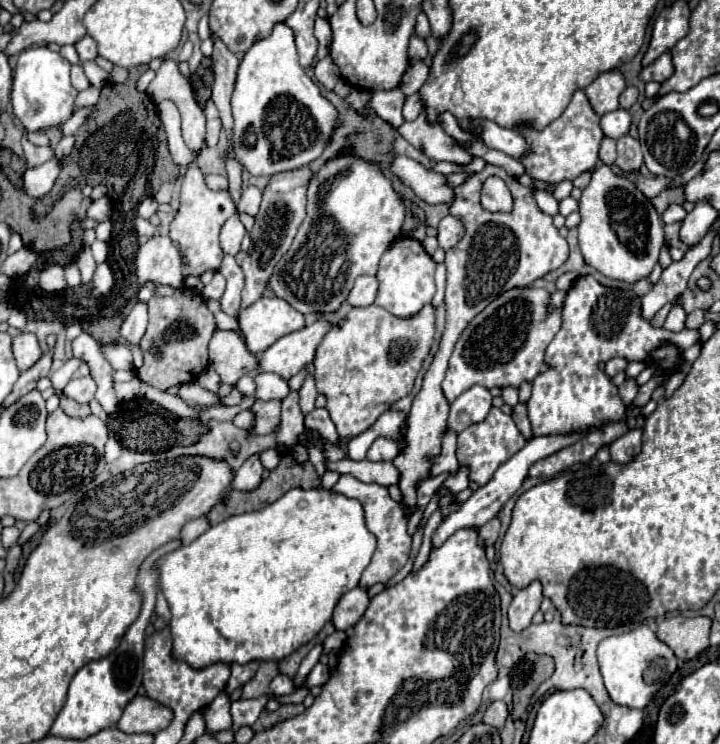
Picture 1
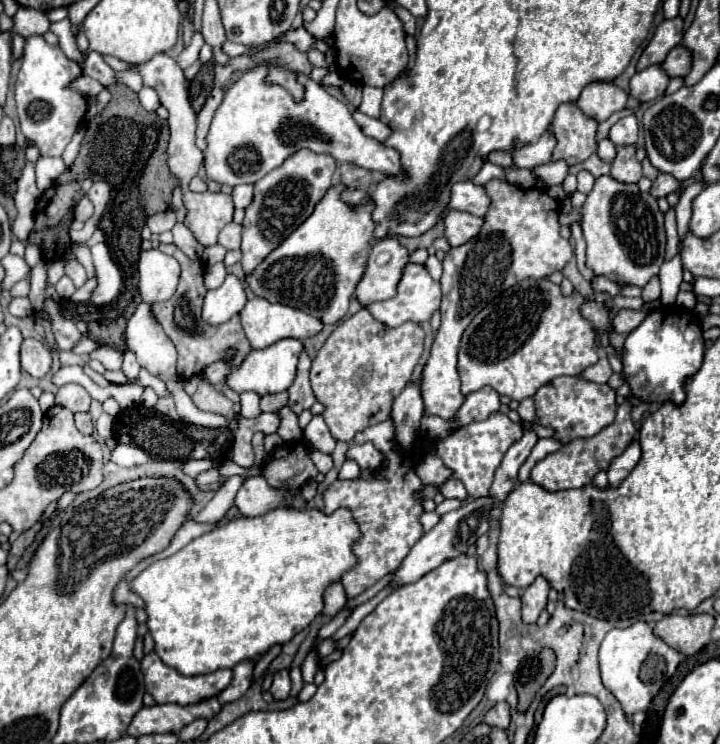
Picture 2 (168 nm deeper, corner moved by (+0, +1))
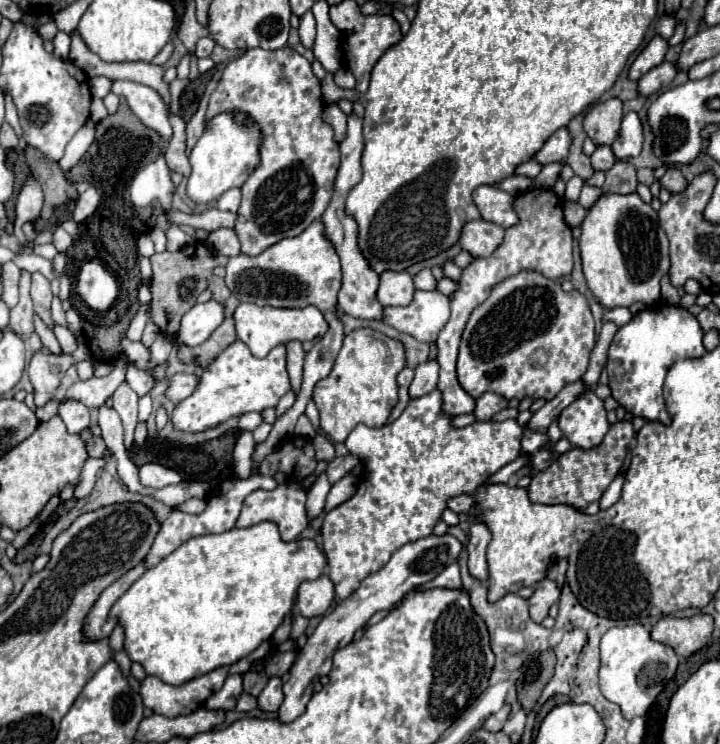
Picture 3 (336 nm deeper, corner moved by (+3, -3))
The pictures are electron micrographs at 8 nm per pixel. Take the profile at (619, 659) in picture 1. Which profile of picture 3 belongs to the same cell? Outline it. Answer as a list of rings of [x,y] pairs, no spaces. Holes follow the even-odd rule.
[[[642,624],[610,628],[600,642],[600,690],[604,698],[618,704],[622,716],[632,720],[636,716],[644,716],[654,702],[654,698],[662,692],[664,684],[676,674],[678,656],[666,644],[654,642],[650,632]]]

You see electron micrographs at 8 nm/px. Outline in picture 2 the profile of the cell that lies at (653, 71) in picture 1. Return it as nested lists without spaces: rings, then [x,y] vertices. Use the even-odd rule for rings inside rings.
[[[675,46],[667,54],[667,58],[665,58],[665,62],[661,66],[663,66],[663,70],[667,70],[667,74],[671,78],[675,78],[675,76],[687,76],[689,70],[691,70],[691,66],[693,66],[691,50],[685,48],[685,46]]]

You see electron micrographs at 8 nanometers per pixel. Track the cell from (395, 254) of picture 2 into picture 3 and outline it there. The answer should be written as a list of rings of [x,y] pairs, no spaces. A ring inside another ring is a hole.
[[[384,270],[384,274],[380,274],[376,298],[380,298],[382,306],[406,306],[410,304],[412,294],[414,282],[406,270],[400,274],[396,274],[396,270]]]

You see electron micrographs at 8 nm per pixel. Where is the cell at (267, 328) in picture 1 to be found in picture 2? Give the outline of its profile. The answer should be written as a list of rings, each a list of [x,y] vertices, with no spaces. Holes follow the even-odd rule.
[[[251,298],[239,316],[241,316],[241,326],[245,330],[245,336],[253,348],[267,348],[283,338],[305,340],[305,338],[317,336],[323,330],[323,322],[319,318],[315,318],[303,310],[285,306],[285,304],[271,304],[265,298]]]

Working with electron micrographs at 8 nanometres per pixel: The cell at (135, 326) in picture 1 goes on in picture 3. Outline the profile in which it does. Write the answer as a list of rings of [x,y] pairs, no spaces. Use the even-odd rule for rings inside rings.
[[[124,380],[116,388],[116,392],[112,394],[112,400],[114,400],[114,410],[120,414],[122,424],[124,424],[126,452],[130,452],[130,448],[134,444],[134,428],[136,428],[136,422],[138,422],[138,394]]]

